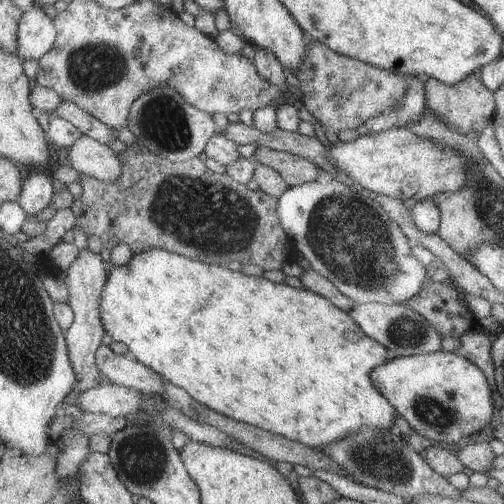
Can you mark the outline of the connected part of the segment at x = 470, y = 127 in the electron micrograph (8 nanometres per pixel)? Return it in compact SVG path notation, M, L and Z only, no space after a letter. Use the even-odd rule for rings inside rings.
M470 75L458 84L445 85L431 78L423 79L426 108L452 132L481 133L492 122L495 104L492 93L481 84L478 76Z

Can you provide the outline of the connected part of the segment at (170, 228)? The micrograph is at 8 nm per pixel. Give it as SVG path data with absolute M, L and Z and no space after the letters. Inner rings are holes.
M136 143L125 147L126 150L117 155L121 162L121 175L107 183L81 174L80 183L84 193L72 207L77 216L76 226L84 230L86 237L99 238L103 249L111 251L122 242L131 249L132 255L150 249L162 249L207 264L225 266L227 262L235 260L241 264L255 264L267 271L281 271L282 265L292 258L294 249L278 224L276 200L271 196L259 190L248 190L245 185L234 182L224 173L211 172L197 157L173 163L153 155Z

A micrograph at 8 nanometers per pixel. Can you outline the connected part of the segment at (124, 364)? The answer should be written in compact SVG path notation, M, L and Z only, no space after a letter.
M101 344L94 353L94 362L98 372L113 385L133 388L143 395L164 392L165 380L147 366L135 359L127 359L114 354L108 346Z

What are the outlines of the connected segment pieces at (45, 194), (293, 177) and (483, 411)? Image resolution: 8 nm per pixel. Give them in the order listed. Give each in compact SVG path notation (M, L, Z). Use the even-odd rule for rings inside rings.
M39 169L28 171L29 176L24 182L19 204L29 216L41 214L53 203L56 194L54 180L46 172Z
M257 147L252 159L255 163L273 168L283 178L287 187L315 181L317 178L318 167L316 165L290 153Z
M450 351L396 357L371 370L371 382L409 427L431 443L450 446L478 433L492 420L491 390L481 370Z

